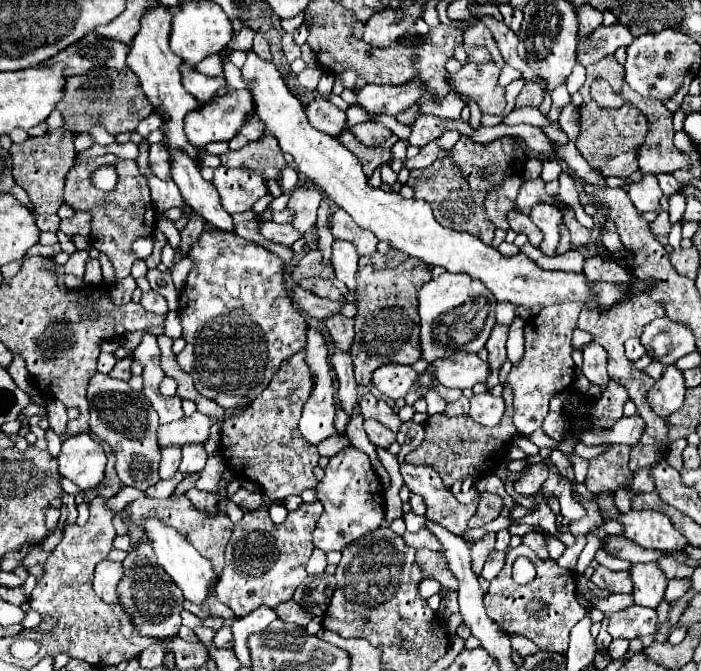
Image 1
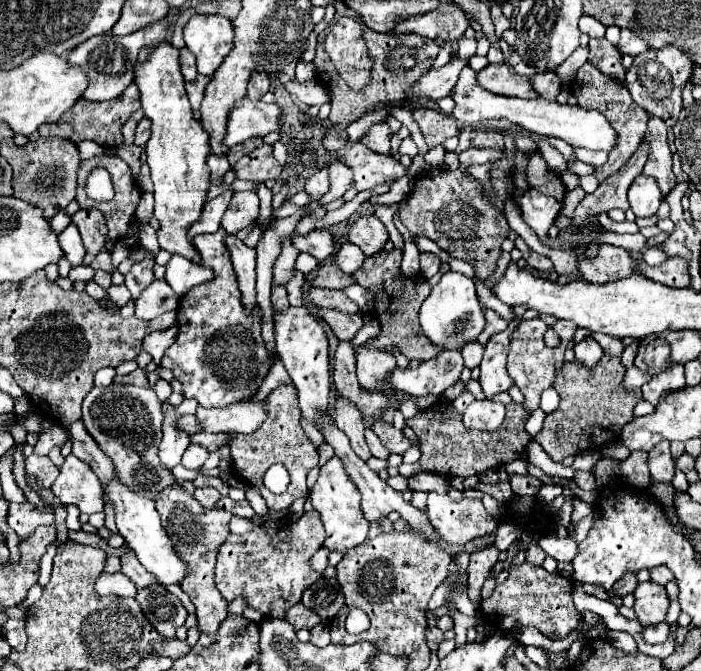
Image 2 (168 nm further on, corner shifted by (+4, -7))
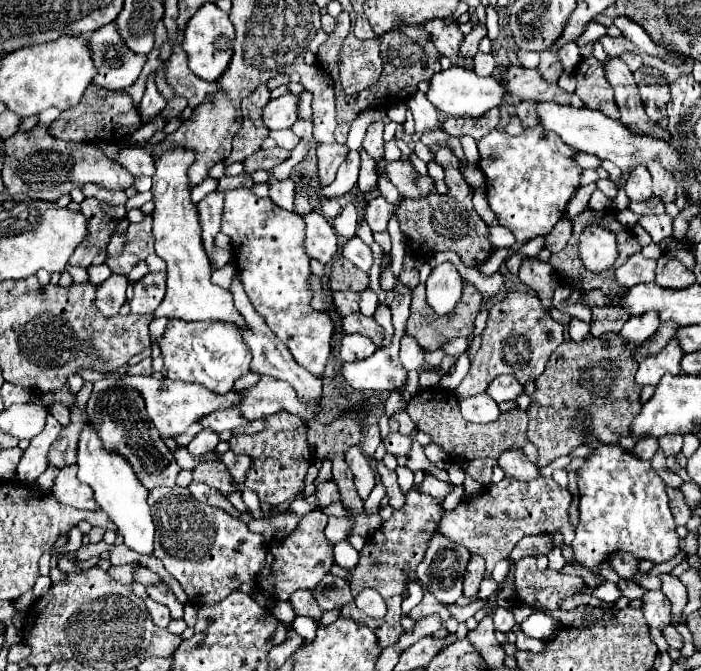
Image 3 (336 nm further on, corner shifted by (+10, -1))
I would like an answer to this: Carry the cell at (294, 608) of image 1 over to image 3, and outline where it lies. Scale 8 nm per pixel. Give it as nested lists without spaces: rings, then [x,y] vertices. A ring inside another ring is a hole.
[[[299,589],[297,593],[291,595],[291,603],[297,615],[305,615],[311,619],[319,619],[323,615],[321,607],[317,605],[315,597],[313,597],[313,589]]]

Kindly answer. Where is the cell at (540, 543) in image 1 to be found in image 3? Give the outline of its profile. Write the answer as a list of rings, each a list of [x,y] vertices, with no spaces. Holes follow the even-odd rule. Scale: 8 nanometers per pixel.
[[[549,535],[523,537],[511,551],[511,559],[519,561],[521,557],[527,557],[527,555],[547,555],[551,549],[553,549],[553,539]]]

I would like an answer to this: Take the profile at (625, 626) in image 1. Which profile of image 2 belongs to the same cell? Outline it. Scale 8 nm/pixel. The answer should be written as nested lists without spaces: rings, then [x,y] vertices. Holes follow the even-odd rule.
[[[657,623],[657,625],[645,625],[641,627],[641,637],[647,643],[663,643],[669,635],[669,625],[667,623]]]

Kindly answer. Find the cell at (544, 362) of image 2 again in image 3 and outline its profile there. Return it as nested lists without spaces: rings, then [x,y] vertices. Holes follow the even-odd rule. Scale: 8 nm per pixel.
[[[511,291],[503,299],[497,299],[489,305],[489,319],[483,331],[483,343],[471,361],[471,371],[463,383],[455,389],[457,397],[463,399],[473,393],[481,393],[483,387],[495,379],[495,375],[515,375],[523,385],[537,379],[549,355],[563,343],[563,325],[553,321],[543,309],[541,301],[527,291]]]

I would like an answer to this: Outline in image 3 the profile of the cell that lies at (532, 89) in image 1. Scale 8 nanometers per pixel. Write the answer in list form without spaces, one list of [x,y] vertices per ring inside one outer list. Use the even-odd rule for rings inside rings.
[[[555,51],[541,53],[541,63],[539,63],[537,69],[541,71],[543,79],[547,79],[549,83],[557,81],[561,77],[561,73],[563,73],[563,65],[561,65],[561,61],[559,61],[559,57],[557,57]]]

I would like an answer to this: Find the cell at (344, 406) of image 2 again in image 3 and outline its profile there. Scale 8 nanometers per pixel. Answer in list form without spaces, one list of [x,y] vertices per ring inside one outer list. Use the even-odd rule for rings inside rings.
[[[359,445],[351,447],[345,457],[347,457],[347,465],[349,465],[349,469],[351,469],[353,477],[355,477],[355,487],[359,491],[359,497],[365,501],[369,497],[371,489],[377,483],[375,481],[375,473],[371,471],[369,461],[365,459],[365,455],[363,455],[363,451],[361,451]]]

